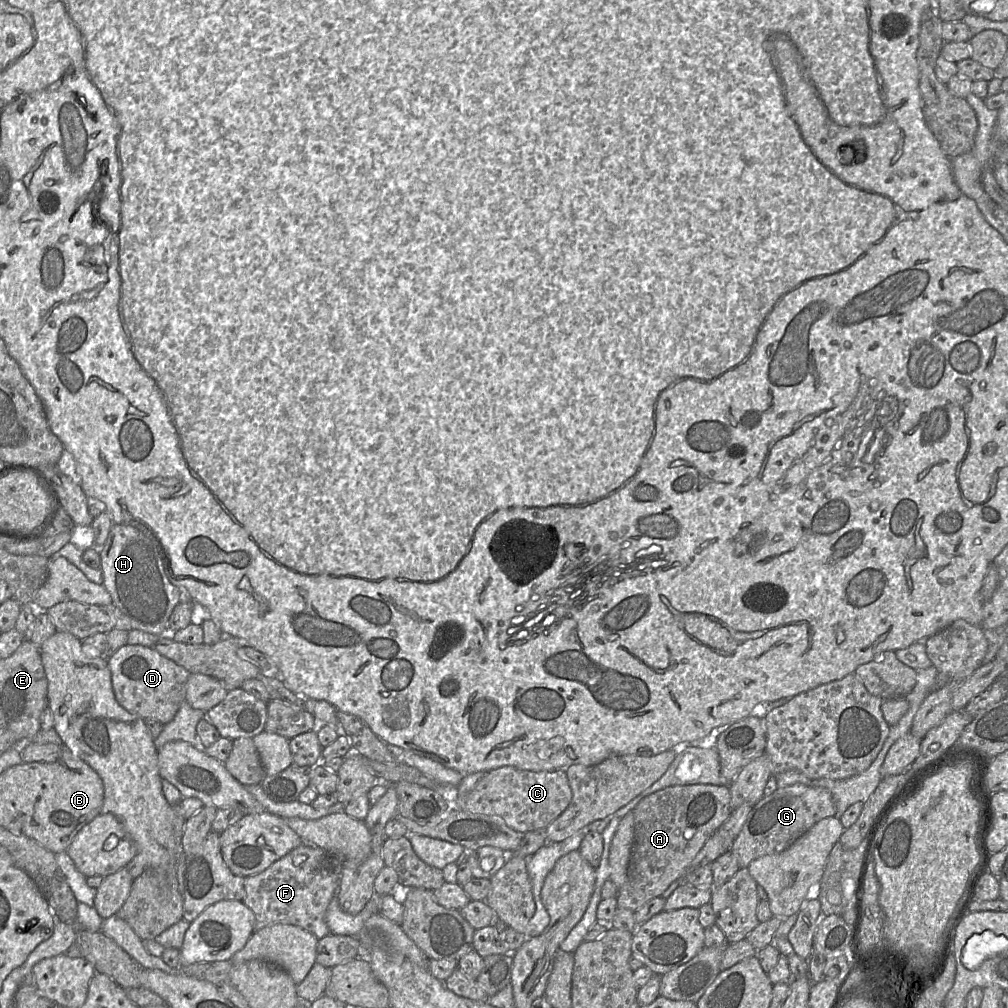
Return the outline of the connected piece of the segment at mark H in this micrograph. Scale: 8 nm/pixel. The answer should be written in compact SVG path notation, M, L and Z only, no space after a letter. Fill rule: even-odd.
M113 524L99 554L103 586L112 597L112 603L129 618L132 629L166 635L169 618L181 602L181 591L168 579L154 542L133 526Z

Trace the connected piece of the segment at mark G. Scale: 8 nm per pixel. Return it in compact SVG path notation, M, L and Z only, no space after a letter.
M796 783L778 787L771 795L764 796L751 809L747 819L732 844L731 851L740 868L762 856L778 854L789 848L818 821L836 815L832 793L822 787Z

